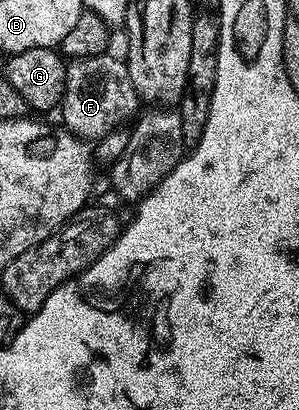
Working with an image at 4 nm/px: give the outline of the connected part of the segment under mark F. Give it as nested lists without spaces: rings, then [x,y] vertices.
[[[105,53],[98,57],[73,59],[67,64],[67,69],[66,89],[58,115],[64,118],[63,126],[76,138],[99,141],[105,135],[119,132],[123,128],[120,126],[124,122],[127,124],[137,114],[136,106],[141,106],[142,100],[134,89],[132,73],[125,60],[123,63],[122,60],[115,59],[112,53]]]

